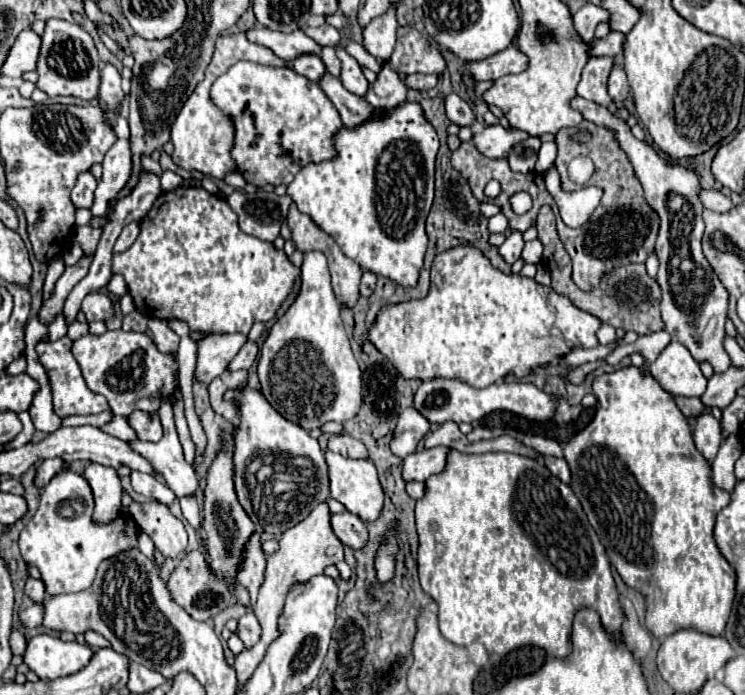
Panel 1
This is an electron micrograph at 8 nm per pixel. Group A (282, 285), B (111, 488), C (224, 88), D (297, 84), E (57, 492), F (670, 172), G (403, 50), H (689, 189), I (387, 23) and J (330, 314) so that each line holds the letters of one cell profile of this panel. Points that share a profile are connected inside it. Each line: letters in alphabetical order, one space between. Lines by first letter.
A
B
C D
E
F H
G
I
J

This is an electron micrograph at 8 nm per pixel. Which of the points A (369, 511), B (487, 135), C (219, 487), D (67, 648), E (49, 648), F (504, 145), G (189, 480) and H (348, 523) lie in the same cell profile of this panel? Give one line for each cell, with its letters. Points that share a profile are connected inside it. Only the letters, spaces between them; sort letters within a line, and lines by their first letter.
A
B F
C
D E
G
H

